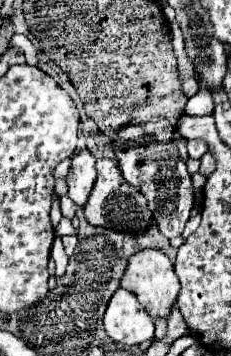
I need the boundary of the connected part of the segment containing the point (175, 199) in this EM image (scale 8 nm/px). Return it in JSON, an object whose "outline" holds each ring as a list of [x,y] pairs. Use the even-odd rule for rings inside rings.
{"outline":[[[128,125],[124,127],[118,137],[112,141],[114,151],[118,155],[118,167],[124,175],[124,179],[134,185],[146,199],[148,199],[148,207],[152,211],[152,217],[160,229],[162,235],[166,235],[168,239],[182,235],[184,225],[190,217],[194,199],[192,199],[192,179],[186,171],[184,161],[180,159],[180,153],[176,149],[176,145],[170,143],[156,143],[146,139],[146,133],[136,127],[136,125]]]}

